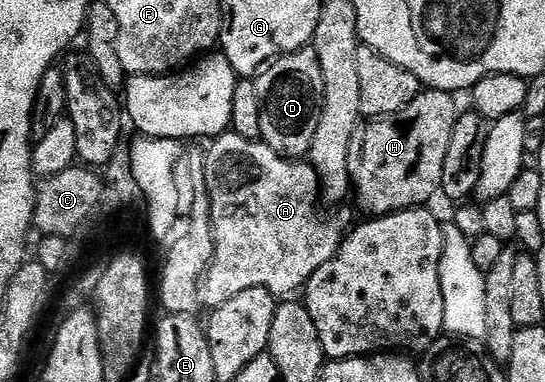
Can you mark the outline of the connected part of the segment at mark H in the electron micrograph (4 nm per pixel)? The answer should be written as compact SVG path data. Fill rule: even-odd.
M426 88L406 109L400 109L392 117L369 119L358 125L355 135L351 139L351 155L347 155L347 167L349 168L349 184L355 197L357 193L357 205L363 212L369 213L365 215L372 215L374 218L388 217L391 213L402 213L404 209L428 206L429 200L435 195L438 196L443 179L443 163L447 159L447 147L451 147L451 131L455 131L455 123L459 116L459 108L457 109L453 100L455 97L452 93L444 93L442 89Z

